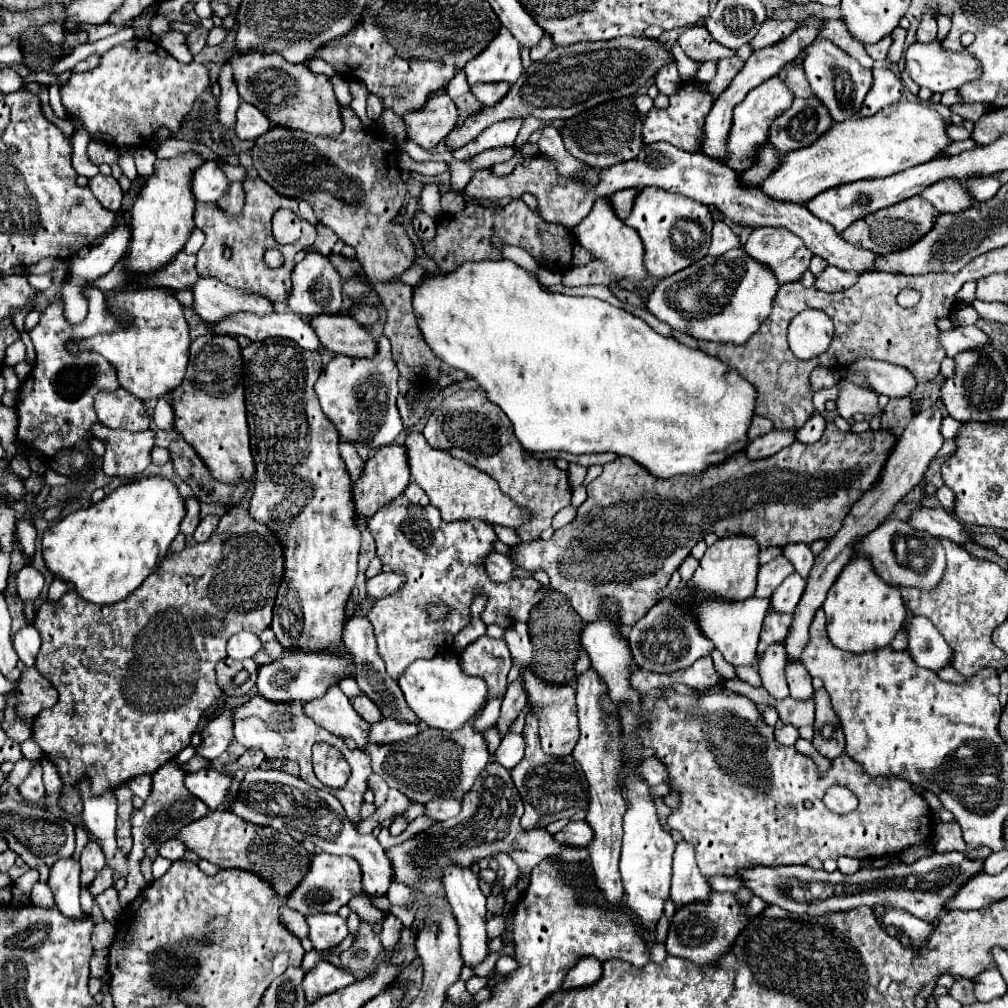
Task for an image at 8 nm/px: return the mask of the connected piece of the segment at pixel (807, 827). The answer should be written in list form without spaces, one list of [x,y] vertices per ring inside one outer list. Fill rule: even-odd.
[[[677,684],[675,688],[653,692],[653,696],[641,696],[643,706],[649,706],[651,700],[653,708],[645,710],[645,730],[635,736],[643,746],[653,748],[655,758],[667,768],[669,790],[679,794],[679,806],[671,810],[667,824],[669,828],[679,830],[685,842],[693,844],[703,876],[733,876],[737,868],[757,864],[807,864],[811,858],[889,858],[931,838],[931,808],[909,782],[893,776],[889,782],[885,778],[871,780],[863,768],[845,754],[835,758],[833,768],[825,776],[819,776],[817,766],[809,756],[797,752],[795,746],[783,746],[775,740],[775,728],[763,722],[759,708],[747,696],[729,692],[723,686],[707,688],[707,692],[691,692],[685,684]],[[835,784],[847,786],[857,794],[857,810],[839,816],[823,806],[821,798],[825,790]]]

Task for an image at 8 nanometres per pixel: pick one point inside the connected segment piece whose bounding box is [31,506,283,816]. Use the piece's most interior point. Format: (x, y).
(131, 693)

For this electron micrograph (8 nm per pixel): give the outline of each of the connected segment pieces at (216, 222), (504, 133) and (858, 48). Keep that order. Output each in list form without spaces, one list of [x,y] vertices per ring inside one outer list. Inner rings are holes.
[[[247,178],[243,182],[247,202],[243,206],[243,212],[239,216],[229,216],[225,210],[221,210],[217,204],[203,204],[199,202],[195,208],[195,224],[205,232],[205,244],[197,252],[197,270],[201,276],[215,276],[217,280],[223,280],[223,284],[229,284],[233,288],[243,288],[247,292],[259,292],[267,296],[271,302],[283,302],[289,296],[291,290],[291,272],[295,268],[295,254],[299,250],[305,250],[315,242],[315,226],[307,220],[301,220],[303,234],[293,244],[277,244],[277,240],[271,234],[271,218],[275,210],[279,208],[291,208],[297,212],[297,202],[293,198],[279,196],[267,182],[259,178]],[[229,246],[233,256],[229,260],[223,258],[223,248]],[[267,250],[279,250],[285,256],[285,264],[279,270],[267,268],[263,256]]]
[[[515,118],[495,122],[491,128],[485,128],[485,132],[481,132],[479,138],[475,138],[471,144],[465,144],[465,148],[461,148],[461,150],[453,150],[453,158],[465,162],[469,158],[475,158],[479,152],[483,152],[487,148],[511,146],[517,138],[519,128],[521,128],[521,120],[515,120]]]
[[[825,20],[823,22],[823,28],[819,30],[817,40],[831,40],[837,48],[841,48],[843,52],[847,52],[859,64],[863,64],[869,70],[873,68],[873,60],[867,58],[863,46],[857,44],[857,40],[851,38],[851,34],[847,32],[847,28],[845,28],[845,24],[841,20]]]

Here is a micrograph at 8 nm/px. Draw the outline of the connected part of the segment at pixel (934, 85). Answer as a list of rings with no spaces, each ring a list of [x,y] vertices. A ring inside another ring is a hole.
[[[915,42],[905,50],[905,72],[919,84],[925,86],[933,92],[947,92],[953,88],[959,88],[971,80],[977,80],[977,76],[983,74],[979,60],[975,60],[967,50],[963,52],[951,52],[945,50],[939,42],[929,42],[929,44],[921,44]]]

